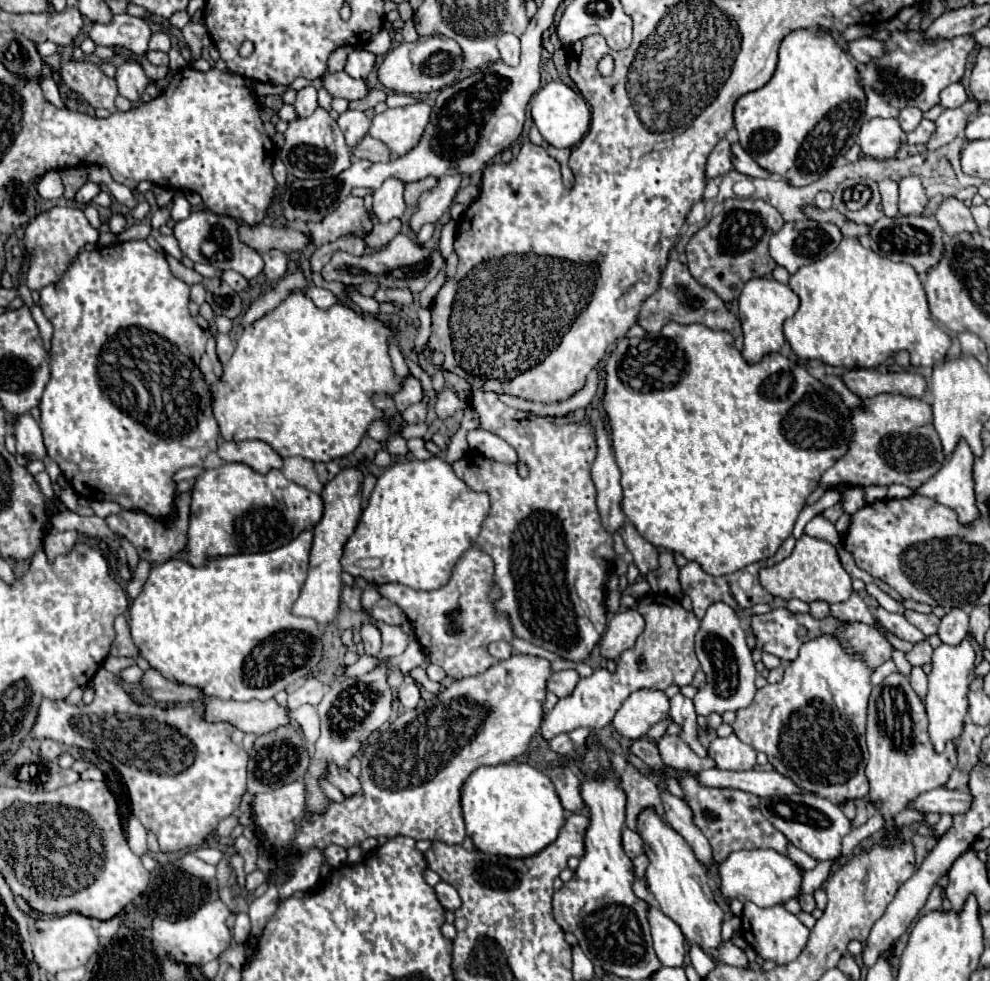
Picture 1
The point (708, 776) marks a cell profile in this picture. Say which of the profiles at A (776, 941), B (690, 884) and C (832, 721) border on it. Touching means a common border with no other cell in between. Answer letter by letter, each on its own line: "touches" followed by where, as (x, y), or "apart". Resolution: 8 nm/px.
A: apart
B: apart
C: touches (792, 780)

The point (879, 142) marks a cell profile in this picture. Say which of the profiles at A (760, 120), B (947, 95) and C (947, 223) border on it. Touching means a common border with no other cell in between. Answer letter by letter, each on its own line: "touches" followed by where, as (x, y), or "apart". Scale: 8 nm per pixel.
A: touches (859, 130)
B: apart
C: apart

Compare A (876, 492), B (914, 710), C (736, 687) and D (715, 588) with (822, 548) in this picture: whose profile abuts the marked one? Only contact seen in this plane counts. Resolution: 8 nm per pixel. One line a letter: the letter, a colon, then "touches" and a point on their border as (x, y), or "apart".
A: apart
B: apart
C: apart
D: touches (764, 587)

